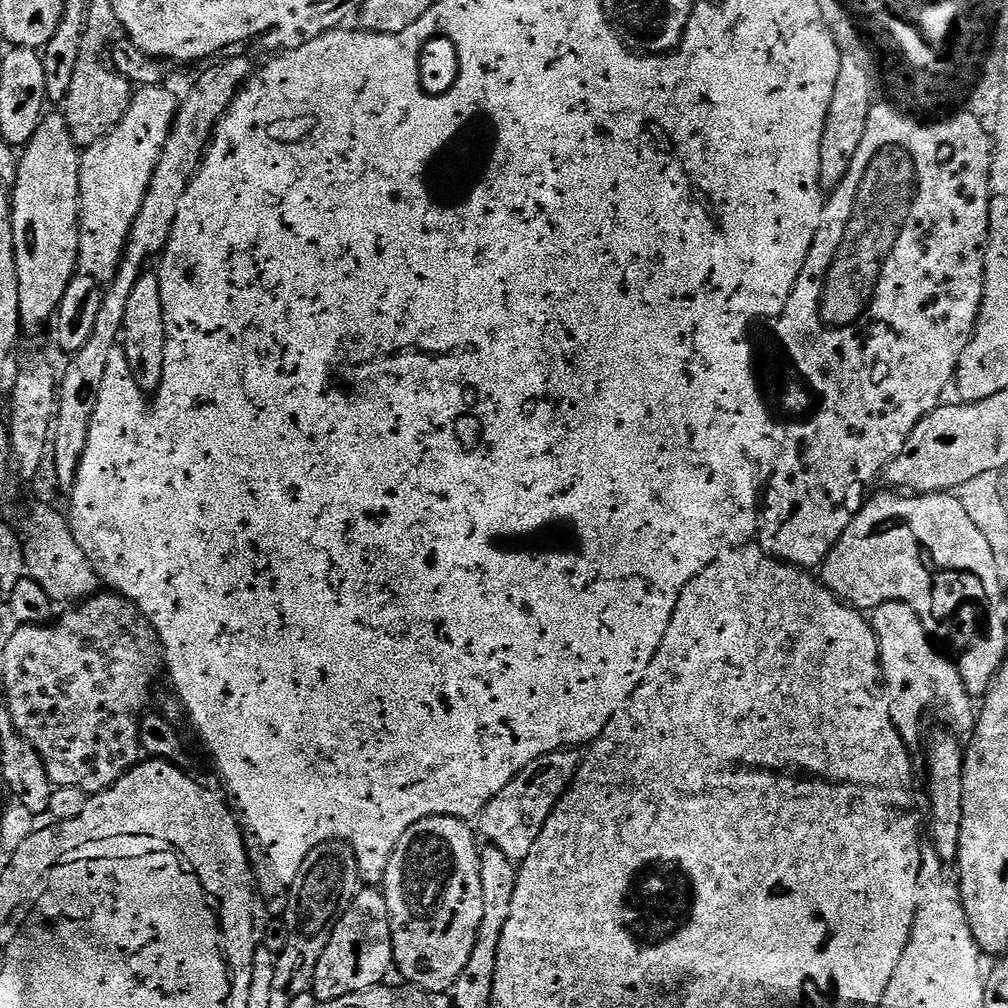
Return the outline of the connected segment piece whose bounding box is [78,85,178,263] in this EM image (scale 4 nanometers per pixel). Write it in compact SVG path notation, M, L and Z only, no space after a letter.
M146 85L144 87L137 87L132 93L132 101L128 103L124 117L118 121L118 123L113 124L99 140L93 141L92 144L87 145L87 147L83 149L80 157L80 259L78 262L112 262L112 260L114 260L120 263L120 257L123 255L124 245L128 238L128 231L132 228L132 222L138 214L142 198L152 177L152 172L156 169L156 163L160 157L160 150L170 132L170 126L172 125L173 118L176 116L177 107L178 96L175 96L175 94L168 89L168 86Z

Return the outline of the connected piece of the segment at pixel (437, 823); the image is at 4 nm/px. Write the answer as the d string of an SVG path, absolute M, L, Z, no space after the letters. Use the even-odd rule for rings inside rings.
M427 816L414 822L397 842L384 871L382 891L390 918L395 971L400 971L409 985L424 988L427 992L444 994L456 983L464 962L470 958L482 922L480 848L476 844L478 836L473 825L471 828L468 824L471 823L467 819L458 816Z

